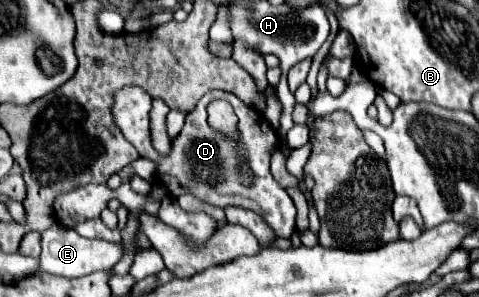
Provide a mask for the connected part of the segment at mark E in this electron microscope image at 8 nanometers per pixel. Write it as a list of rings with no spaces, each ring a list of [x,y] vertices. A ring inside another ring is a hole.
[[[54,223],[52,229],[40,231],[40,243],[42,243],[40,271],[62,277],[82,277],[94,271],[110,271],[112,265],[116,265],[126,253],[126,245],[122,241],[110,243],[104,239],[86,239],[80,237],[74,229],[62,227],[58,223]]]

